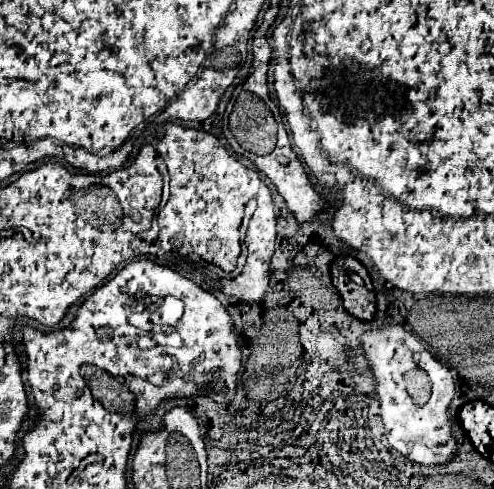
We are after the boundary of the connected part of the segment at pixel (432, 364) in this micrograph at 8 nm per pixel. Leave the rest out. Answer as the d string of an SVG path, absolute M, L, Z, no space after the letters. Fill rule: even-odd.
M381 326L377 330L363 334L363 350L369 360L375 380L377 394L381 400L381 418L385 424L385 434L389 444L399 450L407 460L421 466L447 466L457 454L457 438L453 436L453 424L447 414L449 404L455 396L455 382L447 366L437 362L425 346L405 330L405 326ZM411 368L421 368L429 374L433 392L425 406L417 406L405 390L403 374Z

